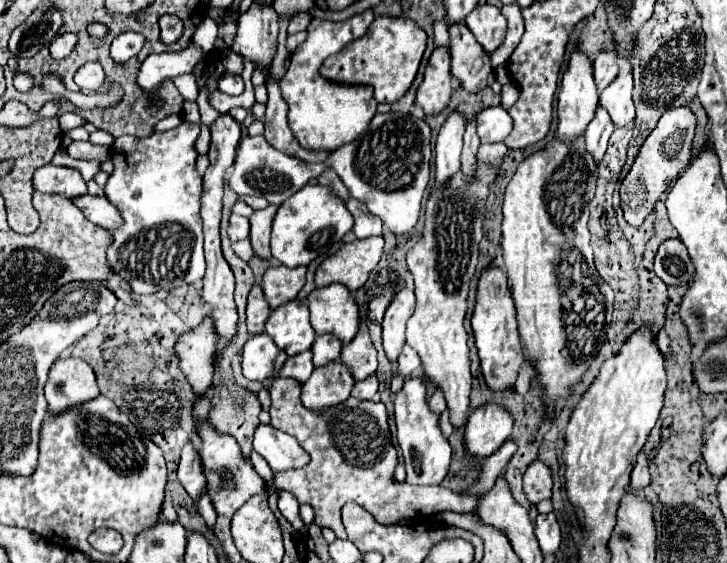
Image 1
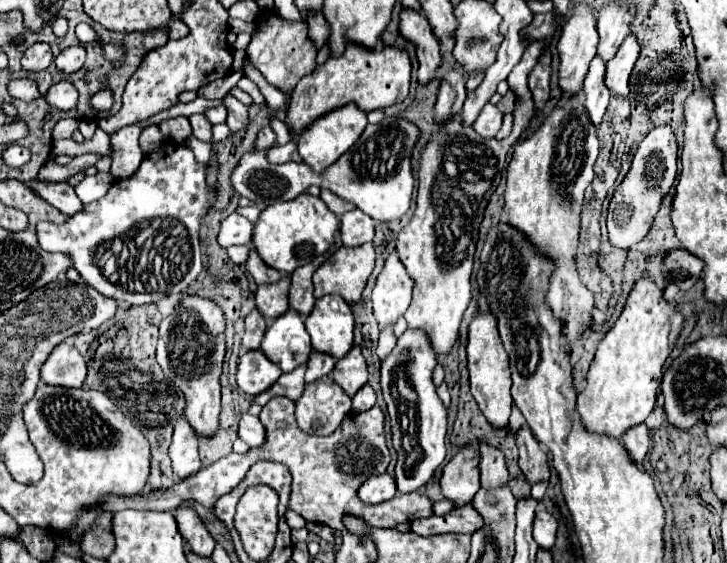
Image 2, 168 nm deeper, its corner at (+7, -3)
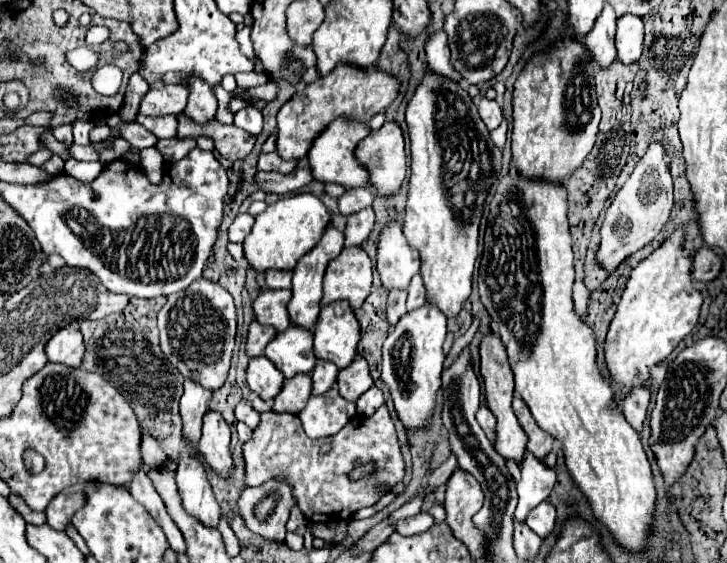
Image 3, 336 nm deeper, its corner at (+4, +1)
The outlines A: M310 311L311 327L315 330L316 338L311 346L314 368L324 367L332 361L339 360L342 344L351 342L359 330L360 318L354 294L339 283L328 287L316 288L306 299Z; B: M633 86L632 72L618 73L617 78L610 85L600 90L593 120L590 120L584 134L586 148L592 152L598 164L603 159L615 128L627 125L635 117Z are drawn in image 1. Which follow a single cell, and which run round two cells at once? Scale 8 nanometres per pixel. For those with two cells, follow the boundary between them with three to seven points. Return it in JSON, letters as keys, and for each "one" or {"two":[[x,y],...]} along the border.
{"A":{"two":[[316,336],[328,333],[342,343]]},"B":{"two":[[598,104],[608,113],[616,127]]}}

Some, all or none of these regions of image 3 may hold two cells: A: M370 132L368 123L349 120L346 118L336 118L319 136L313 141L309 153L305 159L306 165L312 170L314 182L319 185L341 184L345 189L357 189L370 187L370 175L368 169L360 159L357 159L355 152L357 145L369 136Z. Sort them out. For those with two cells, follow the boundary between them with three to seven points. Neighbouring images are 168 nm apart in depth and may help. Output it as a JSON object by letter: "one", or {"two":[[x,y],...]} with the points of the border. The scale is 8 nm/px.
{"A":"one"}

